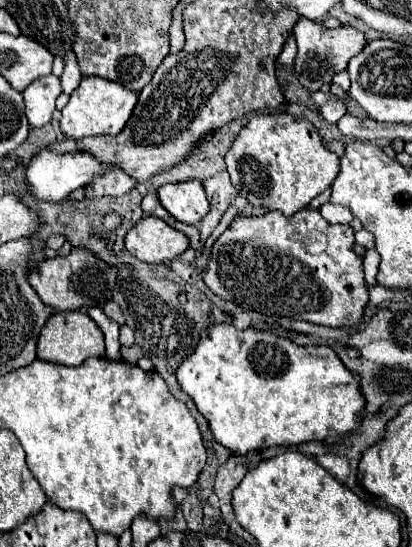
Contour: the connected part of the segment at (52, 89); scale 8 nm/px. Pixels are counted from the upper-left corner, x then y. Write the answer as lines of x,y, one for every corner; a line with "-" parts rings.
43,76
35,82
31,82
23,90
25,98
25,114
29,118
29,124
45,126
51,120
51,114
55,112
55,100
61,94
61,82
57,76

